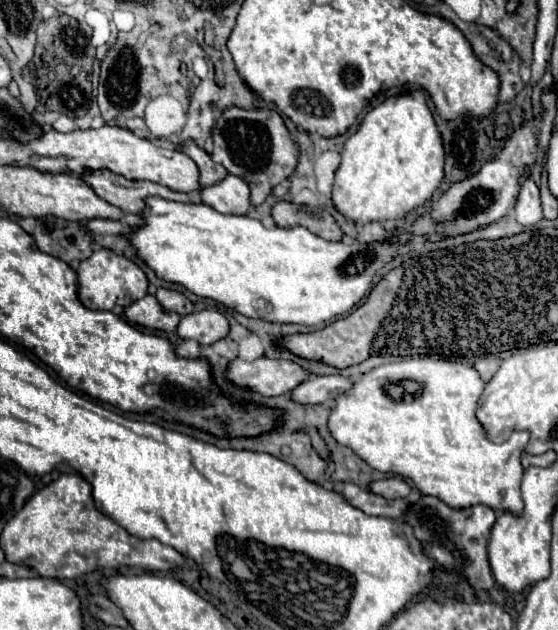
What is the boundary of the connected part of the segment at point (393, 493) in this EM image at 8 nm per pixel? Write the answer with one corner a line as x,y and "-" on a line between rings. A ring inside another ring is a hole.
385,478
385,480
377,480
369,486
369,490
373,494
379,494
387,500
395,500
395,498
405,498
411,492
411,486
403,480
403,478

